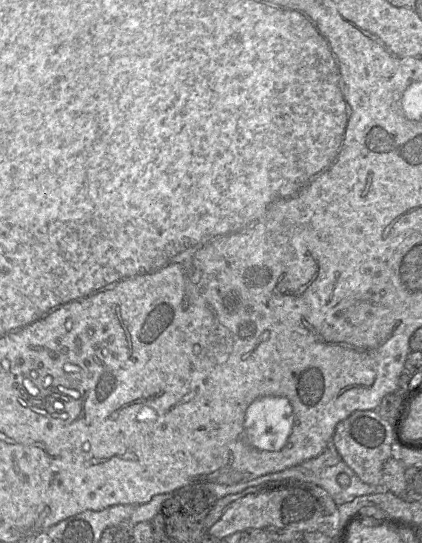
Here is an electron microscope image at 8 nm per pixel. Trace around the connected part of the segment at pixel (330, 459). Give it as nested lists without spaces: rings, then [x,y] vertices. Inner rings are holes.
[[[329,444],[325,448],[325,450],[318,456],[279,472],[268,473],[259,476],[257,478],[254,478],[252,480],[242,481],[236,484],[219,484],[214,482],[206,482],[204,483],[204,485],[211,493],[213,493],[216,496],[217,499],[219,499],[228,494],[236,494],[248,487],[256,486],[260,483],[273,480],[298,480],[318,485],[328,492],[328,494],[331,496],[331,498],[333,499],[333,501],[336,503],[337,506],[350,502],[356,497],[372,493],[378,493],[381,491],[388,491],[385,490],[385,488],[381,485],[380,486],[370,485],[359,479],[359,477],[355,474],[355,472],[342,460],[339,453],[332,444]],[[341,473],[347,474],[350,478],[350,484],[348,485],[347,488],[341,487],[340,484],[337,482],[337,476]]]

